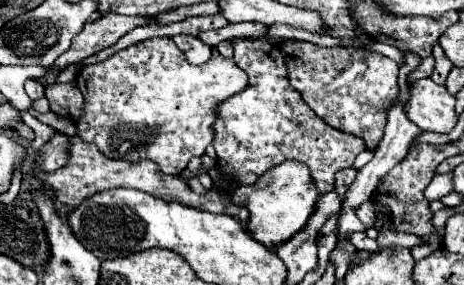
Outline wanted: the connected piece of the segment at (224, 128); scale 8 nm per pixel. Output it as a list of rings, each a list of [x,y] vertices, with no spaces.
[[[232,39],[234,47],[234,59],[244,73],[248,73],[248,85],[240,93],[232,95],[232,99],[222,101],[216,109],[216,121],[214,121],[214,139],[212,145],[216,149],[216,167],[222,175],[232,177],[240,185],[252,185],[264,171],[284,163],[284,161],[300,161],[308,165],[312,171],[312,183],[316,185],[318,193],[328,193],[334,191],[336,183],[336,173],[352,167],[354,159],[358,153],[366,149],[364,141],[352,133],[340,133],[340,129],[330,127],[324,123],[316,113],[308,107],[308,103],[302,99],[302,95],[288,83],[286,75],[286,65],[284,65],[284,55],[278,47],[272,47],[268,39]]]

